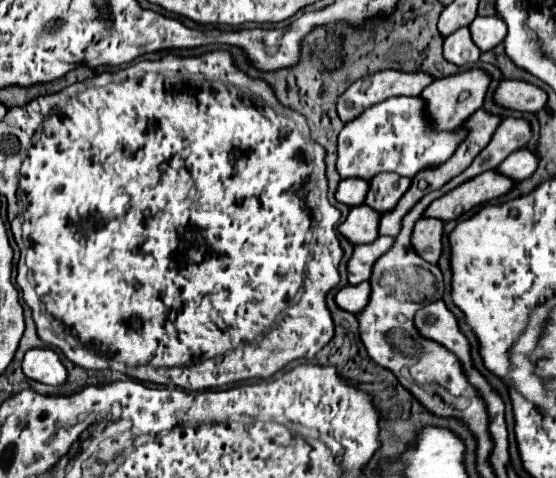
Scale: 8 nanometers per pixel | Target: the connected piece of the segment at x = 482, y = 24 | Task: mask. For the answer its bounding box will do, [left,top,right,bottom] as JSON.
[471,16,507,52]

